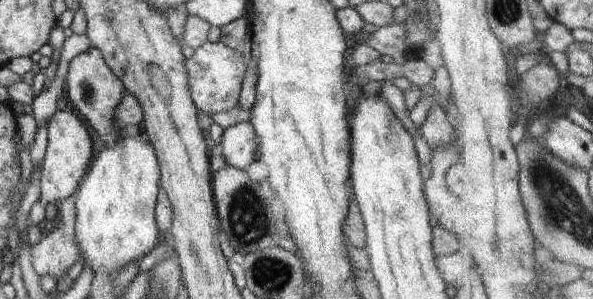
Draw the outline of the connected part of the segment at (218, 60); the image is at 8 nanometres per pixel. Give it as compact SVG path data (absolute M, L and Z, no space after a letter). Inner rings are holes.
M223 41L206 42L201 47L197 47L193 57L186 59L185 67L189 77L191 98L199 113L208 116L238 107L247 66L247 59L243 57L243 53L227 47Z

